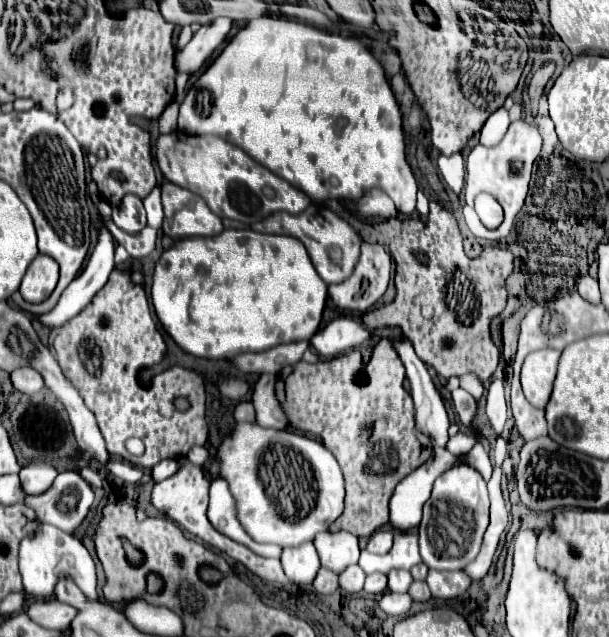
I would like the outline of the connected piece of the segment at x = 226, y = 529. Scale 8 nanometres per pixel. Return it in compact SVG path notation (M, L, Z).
M222 478L212 480L210 484L210 504L208 504L208 520L212 520L214 528L218 532L222 532L224 536L252 548L252 552L260 554L260 556L272 556L278 558L282 548L274 548L272 544L258 544L254 542L244 528L240 526L238 518L236 518L236 510L234 510L234 500L232 494L228 490L228 484Z

